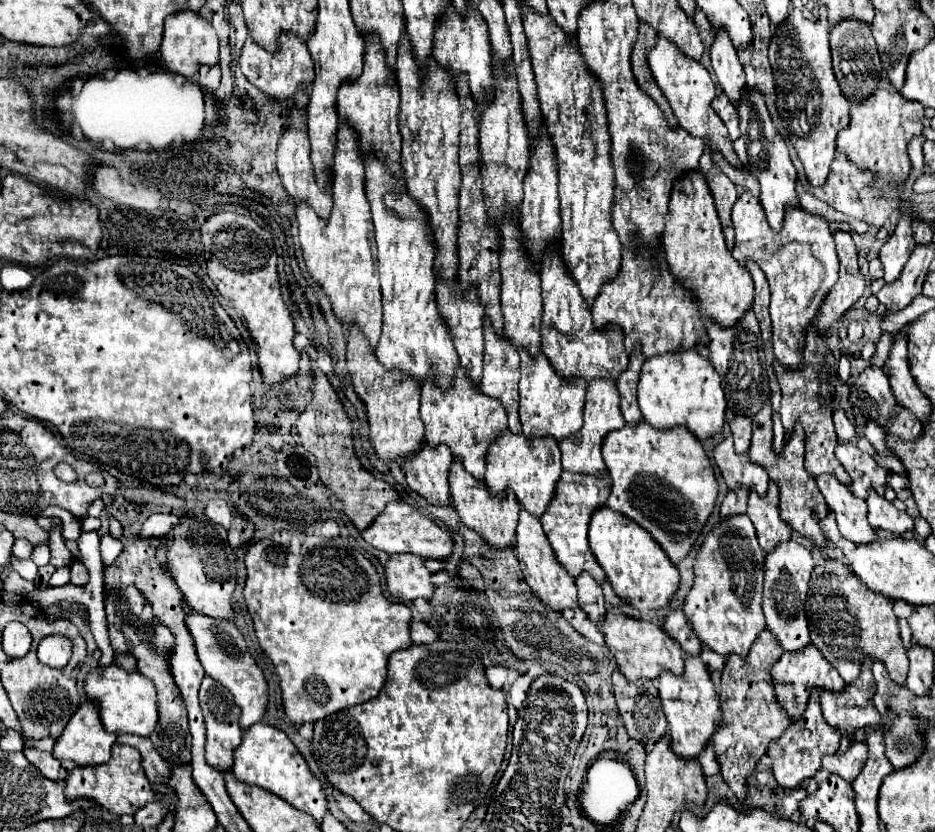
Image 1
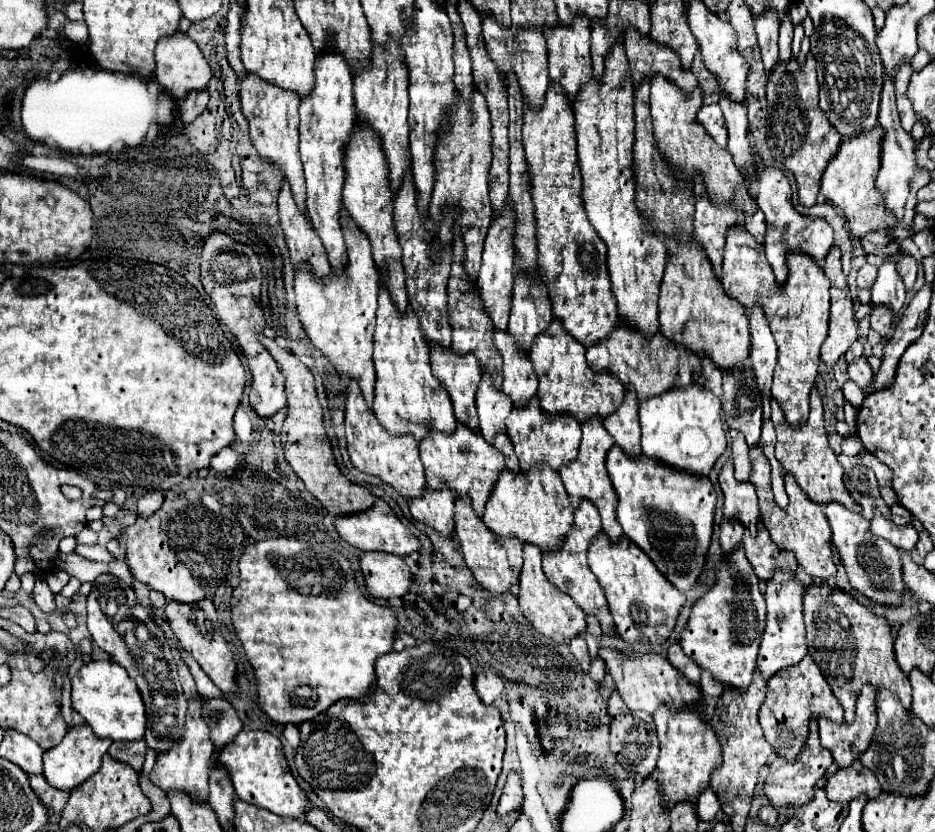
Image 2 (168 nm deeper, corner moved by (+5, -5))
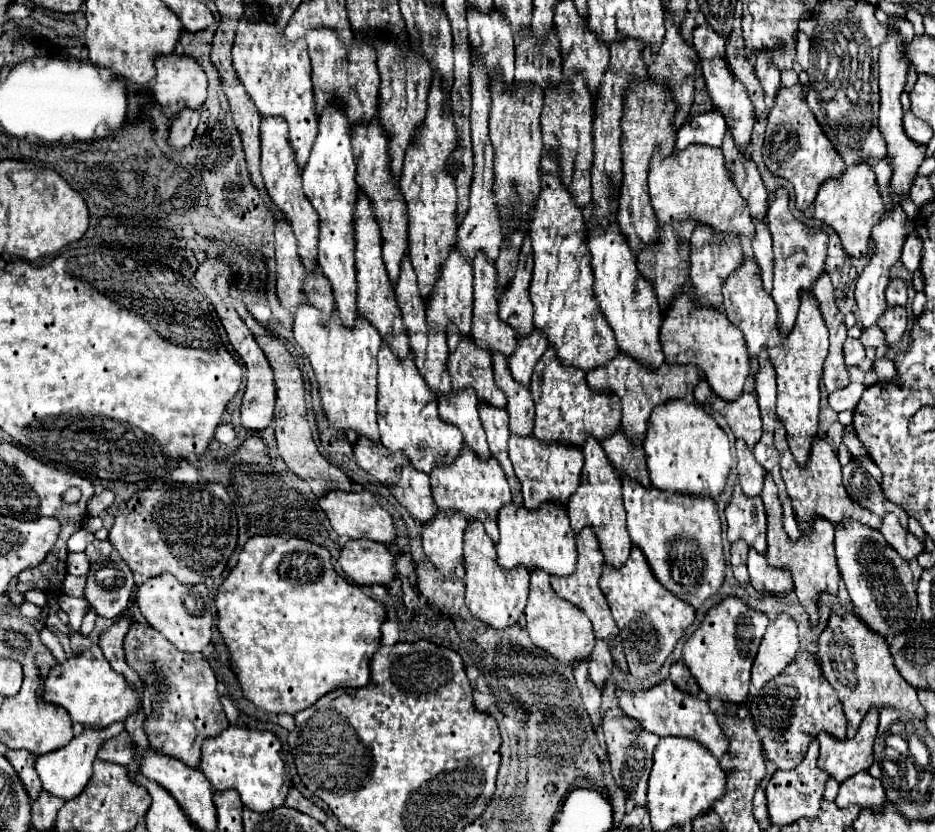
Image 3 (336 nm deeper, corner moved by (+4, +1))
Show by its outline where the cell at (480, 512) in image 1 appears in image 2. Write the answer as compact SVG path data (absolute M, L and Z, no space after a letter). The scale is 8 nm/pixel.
M461 496L455 502L455 534L461 544L461 552L465 558L467 568L473 572L477 584L487 590L493 596L503 596L507 592L513 592L519 584L519 574L523 566L521 550L523 544L517 542L517 538L497 538L473 512L469 498Z

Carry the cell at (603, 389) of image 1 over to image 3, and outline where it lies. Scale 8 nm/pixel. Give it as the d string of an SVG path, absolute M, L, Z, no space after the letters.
M590 436L590 440L586 440L586 444L582 446L582 452L584 452L584 468L582 468L580 486L574 492L574 496L570 496L570 500L568 500L570 524L572 524L574 532L580 532L580 528L584 528L584 526L592 526L596 532L596 538L600 542L600 550L604 554L606 564L620 568L628 560L628 554L632 548L630 536L626 532L626 510L622 504L622 482L620 482L618 472L610 464L604 448L600 446L598 440L594 440L594 436Z

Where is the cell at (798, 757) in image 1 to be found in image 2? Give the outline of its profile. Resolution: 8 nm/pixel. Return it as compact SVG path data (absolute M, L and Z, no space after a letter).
M811 720L809 724L809 740L805 742L801 754L795 760L785 760L781 756L775 756L773 764L769 766L769 776L765 780L763 792L769 798L773 808L799 808L805 806L813 800L813 788L817 784L819 778L823 778L823 774L827 772L827 768L833 764L833 758L829 756L829 750L825 750L819 742L819 734L817 734L817 720Z

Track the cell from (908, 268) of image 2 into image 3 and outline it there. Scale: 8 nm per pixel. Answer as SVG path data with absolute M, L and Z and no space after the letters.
M902 278L890 280L890 284L886 288L886 302L888 302L888 306L892 306L892 304L906 306L908 294L906 294L906 282Z

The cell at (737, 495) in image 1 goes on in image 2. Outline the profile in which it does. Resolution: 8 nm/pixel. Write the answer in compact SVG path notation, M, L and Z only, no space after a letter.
M723 518L721 522L721 548L725 554L731 554L733 550L737 550L737 546L741 546L745 528L737 522L737 520L727 520Z

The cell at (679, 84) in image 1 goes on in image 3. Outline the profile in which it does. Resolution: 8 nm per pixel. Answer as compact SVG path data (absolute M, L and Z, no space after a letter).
M690 144L684 150L674 150L670 156L654 152L650 160L648 188L652 208L656 210L660 224L694 218L716 228L718 232L722 230L732 234L744 234L750 238L754 234L754 220L750 216L746 198L742 198L728 172L722 148Z

